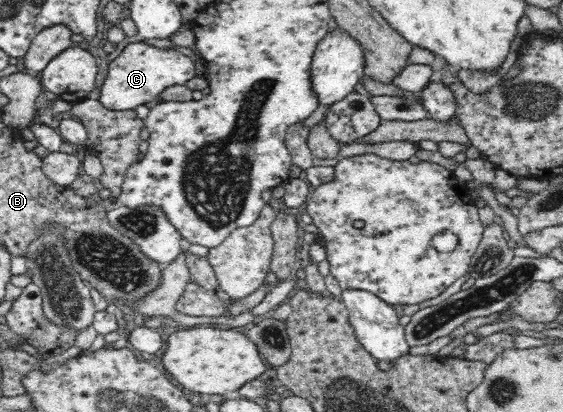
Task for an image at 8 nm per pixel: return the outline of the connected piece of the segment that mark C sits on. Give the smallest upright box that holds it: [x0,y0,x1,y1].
[99,40,196,111]

